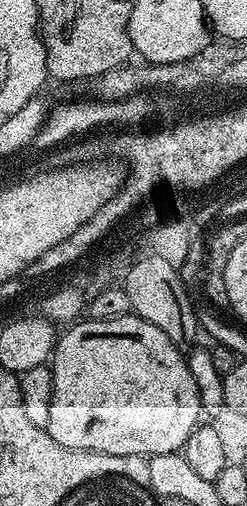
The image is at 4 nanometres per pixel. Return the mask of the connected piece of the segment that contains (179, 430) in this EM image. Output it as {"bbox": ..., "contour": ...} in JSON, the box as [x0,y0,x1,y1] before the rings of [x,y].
{"bbox":[47,315,202,458],"contour":[[[135,315],[105,321],[80,319],[65,329],[68,330],[59,334],[50,358],[54,379],[47,428],[50,439],[62,443],[62,447],[123,457],[142,455],[150,458],[181,452],[186,439],[201,424],[202,406],[185,354],[176,344],[158,331],[154,323],[146,323]]]}

